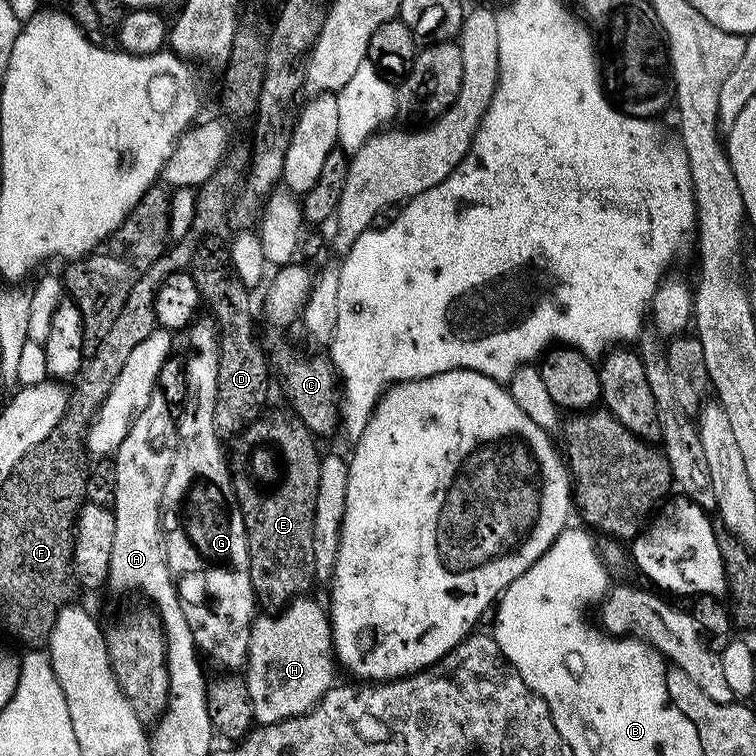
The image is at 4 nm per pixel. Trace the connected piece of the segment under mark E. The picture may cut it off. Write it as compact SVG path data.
M291 411L261 414L251 421L248 427L240 433L235 441L236 449L230 452L230 471L232 474L232 488L236 491L236 501L242 510L242 522L246 526L248 535L248 569L252 590L256 594L257 605L264 610L279 610L284 608L296 596L303 596L309 591L308 587L316 580L314 566L314 502L318 502L318 470L320 469L321 449L316 449L317 437Z

